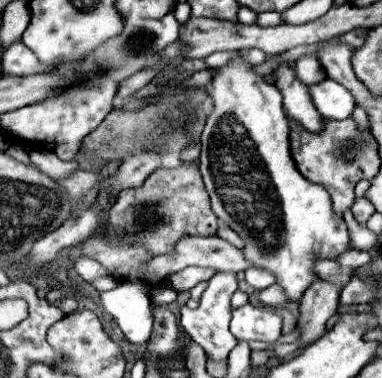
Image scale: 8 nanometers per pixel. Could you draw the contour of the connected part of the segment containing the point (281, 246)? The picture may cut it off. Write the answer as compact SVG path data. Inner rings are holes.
M238 59L216 69L214 79L206 89L212 101L212 111L202 131L200 171L212 201L212 211L244 239L242 253L250 267L270 271L276 277L276 283L284 289L288 303L298 305L304 291L318 279L314 273L316 259L336 259L352 249L348 245L348 227L344 219L334 213L328 191L318 183L304 179L296 169L294 159L290 157L288 117L282 109L282 95L274 85L268 85L248 63Z

